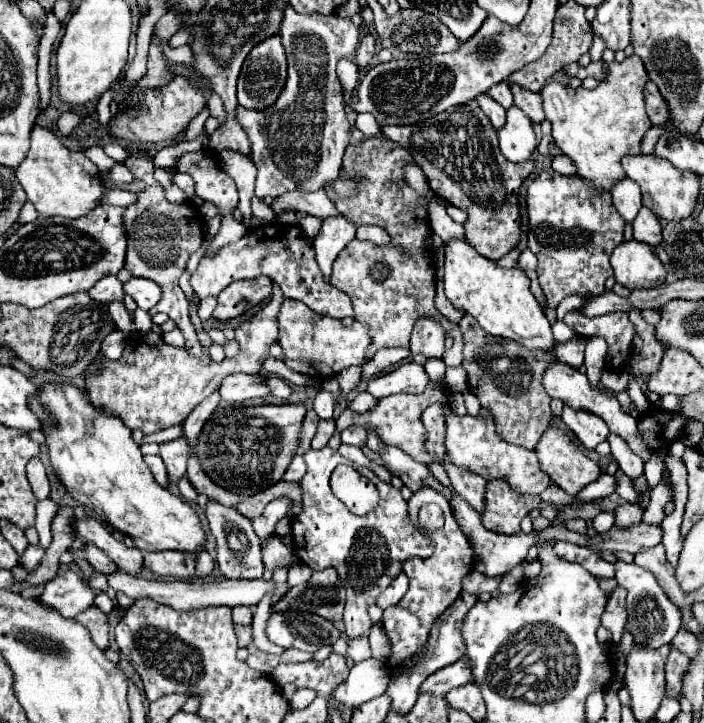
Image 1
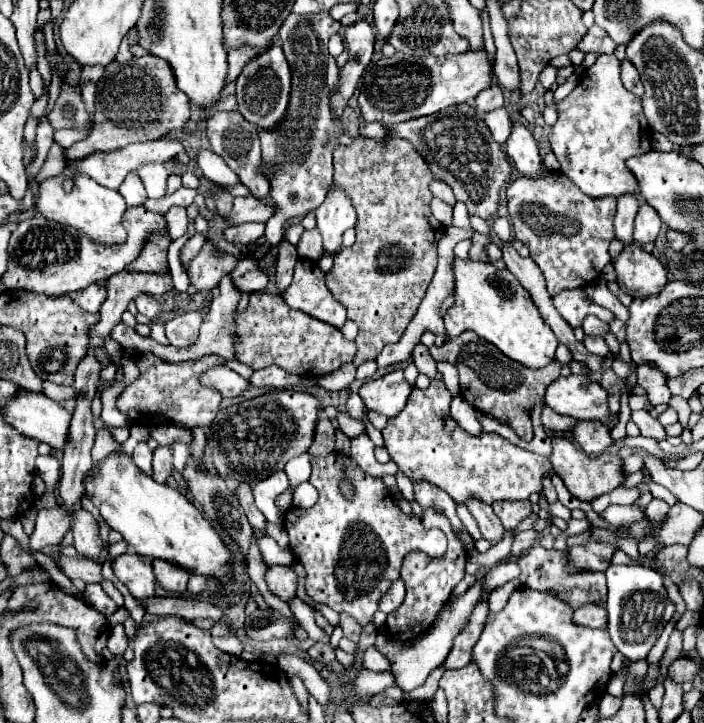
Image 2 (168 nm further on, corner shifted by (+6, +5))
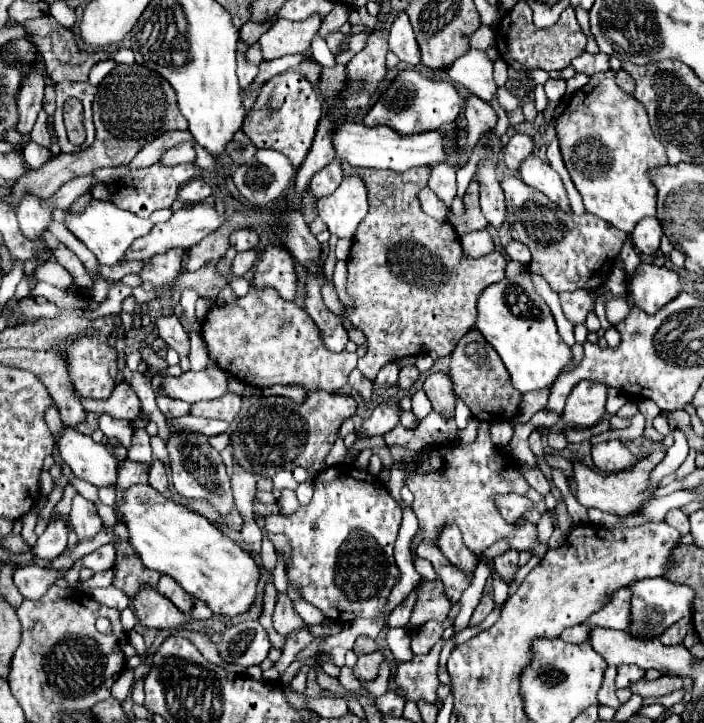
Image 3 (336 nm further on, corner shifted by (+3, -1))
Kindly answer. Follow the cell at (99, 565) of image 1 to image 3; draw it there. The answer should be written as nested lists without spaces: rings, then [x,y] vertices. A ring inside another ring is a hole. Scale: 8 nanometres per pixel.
[[[75,494],[73,498],[69,522],[71,522],[71,528],[77,532],[79,540],[91,540],[103,528],[103,522],[95,510],[95,504],[85,500],[81,494]]]

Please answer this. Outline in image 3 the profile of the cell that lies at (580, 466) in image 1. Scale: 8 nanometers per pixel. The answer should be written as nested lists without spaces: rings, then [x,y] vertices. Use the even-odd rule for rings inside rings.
[[[655,450],[651,456],[639,460],[631,468],[619,470],[619,472],[613,472],[613,474],[601,474],[601,472],[589,468],[583,462],[573,462],[573,480],[577,484],[575,498],[585,508],[599,508],[599,510],[615,514],[615,516],[629,516],[629,514],[633,514],[641,508],[641,504],[645,500],[643,492],[645,492],[647,482],[649,482],[649,472],[653,470],[653,466],[657,462],[661,462],[661,458],[663,458],[661,450]]]

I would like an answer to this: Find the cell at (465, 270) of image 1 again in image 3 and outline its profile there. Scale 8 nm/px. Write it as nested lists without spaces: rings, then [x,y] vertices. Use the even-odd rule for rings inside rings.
[[[525,274],[503,278],[479,294],[475,330],[479,330],[497,350],[519,392],[551,386],[561,368],[571,360],[571,348],[557,334],[547,304],[535,294],[533,284]]]

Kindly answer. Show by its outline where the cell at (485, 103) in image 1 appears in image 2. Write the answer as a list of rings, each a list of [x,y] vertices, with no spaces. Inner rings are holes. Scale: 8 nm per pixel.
[[[498,108],[494,112],[488,112],[484,116],[484,122],[488,124],[494,140],[504,146],[504,142],[508,140],[508,134],[512,132],[512,124],[510,124],[510,118],[508,118],[508,112],[504,108]]]

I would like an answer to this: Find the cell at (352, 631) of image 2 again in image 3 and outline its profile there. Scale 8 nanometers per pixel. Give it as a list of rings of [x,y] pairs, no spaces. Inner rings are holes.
[[[359,636],[357,642],[355,642],[355,646],[353,646],[353,650],[361,656],[361,654],[371,654],[371,652],[375,652],[377,646],[375,646],[375,642],[373,642],[371,638],[367,638],[367,636]]]

